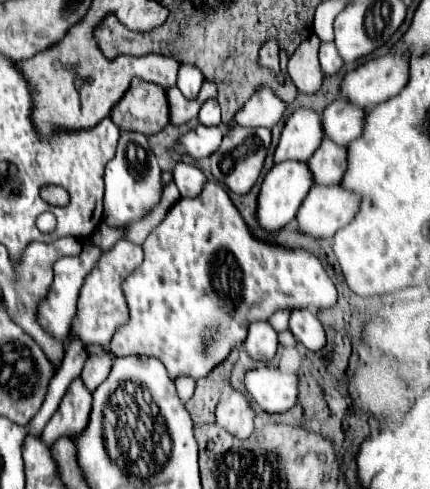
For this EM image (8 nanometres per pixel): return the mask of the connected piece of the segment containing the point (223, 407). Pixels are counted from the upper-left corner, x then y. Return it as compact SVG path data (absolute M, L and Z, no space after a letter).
M231 391L231 397L217 405L217 425L239 439L247 439L253 433L253 419L255 413L249 407L249 401L237 391Z

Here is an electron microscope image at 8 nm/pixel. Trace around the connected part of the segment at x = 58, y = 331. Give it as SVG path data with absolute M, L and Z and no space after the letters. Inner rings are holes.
M89 245L89 247L83 247L81 255L77 257L61 257L57 263L55 263L55 279L51 283L51 289L47 291L47 295L39 301L37 305L37 321L39 325L57 341L65 341L67 335L69 335L69 329L71 329L71 323L75 319L75 313L77 313L77 297L79 297L79 289L83 285L83 279L85 275L95 267L95 263L99 261L99 255L101 251L95 247L95 245Z

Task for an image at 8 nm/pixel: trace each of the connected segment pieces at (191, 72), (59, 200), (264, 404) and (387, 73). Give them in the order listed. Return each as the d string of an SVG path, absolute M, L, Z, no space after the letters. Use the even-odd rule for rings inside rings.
M181 65L179 77L177 77L177 87L185 95L185 99L197 99L203 81L205 79L199 73L199 69L195 69L193 65Z
M55 185L43 187L41 197L47 199L47 203L51 203L51 205L67 205L69 203L69 193L63 187L55 187Z
M259 367L259 369L251 369L245 373L245 389L265 413L283 413L295 405L297 377L293 373L279 373L273 367Z
M387 53L385 57L365 61L357 69L345 73L339 89L341 95L363 109L371 109L391 95L397 95L407 83L409 57Z

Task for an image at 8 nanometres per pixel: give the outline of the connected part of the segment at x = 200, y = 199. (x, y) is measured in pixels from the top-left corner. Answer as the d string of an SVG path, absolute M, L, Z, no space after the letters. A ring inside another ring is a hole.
M207 181L195 199L179 199L163 223L145 239L143 251L145 261L123 283L131 321L115 331L111 351L115 357L133 353L155 355L165 363L173 379L179 375L189 375L193 379L205 377L217 363L227 359L233 347L243 345L253 321L265 321L279 309L311 305L317 309L331 309L337 303L337 289L321 261L305 249L289 251L255 239L227 191L215 181Z

